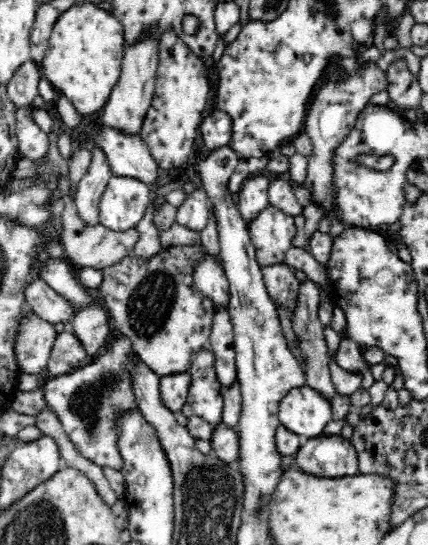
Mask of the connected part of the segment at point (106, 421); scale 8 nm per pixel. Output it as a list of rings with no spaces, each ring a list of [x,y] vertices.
[[[118,334],[112,347],[97,360],[67,374],[56,376],[45,382],[42,387],[44,401],[58,416],[79,453],[101,467],[122,469],[122,456],[116,446],[114,414],[123,410],[137,409],[132,380],[126,364],[132,349],[130,339]]]

